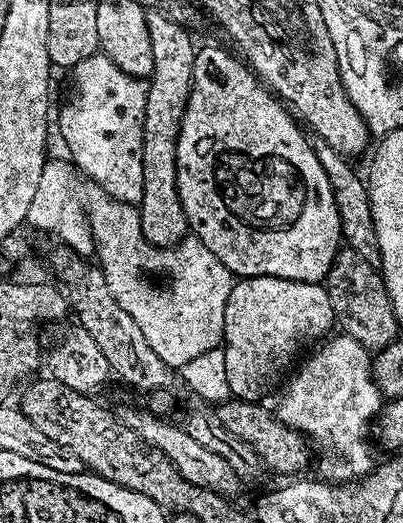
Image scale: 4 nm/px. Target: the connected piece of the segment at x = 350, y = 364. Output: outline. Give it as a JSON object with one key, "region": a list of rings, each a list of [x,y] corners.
{"region":[[[337,336],[322,343],[327,345],[319,344],[315,353],[293,370],[294,378],[287,383],[276,408],[279,421],[308,439],[316,454],[316,465],[318,461],[317,476],[331,483],[355,482],[375,468],[376,460],[366,436],[371,436],[372,422],[384,404],[374,381],[371,354],[356,339]]]}

